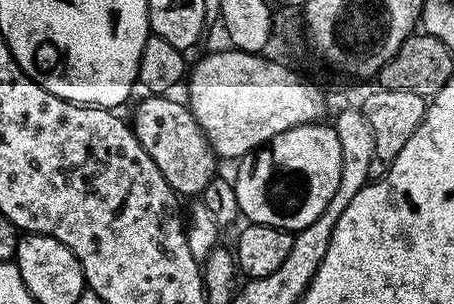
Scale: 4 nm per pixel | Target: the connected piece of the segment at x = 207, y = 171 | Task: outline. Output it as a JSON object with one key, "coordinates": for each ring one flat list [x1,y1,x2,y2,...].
{"coordinates":[[168,94,149,95,148,101,137,110,136,117,131,117,130,127,132,133,138,138,142,150,146,150,146,154,150,154,150,158,154,158,154,166,158,166,158,170,162,170,162,178,166,178,166,182,170,182,170,186,176,191,176,195,181,198,199,197,206,190,206,186,210,186,213,173,217,171,218,157,213,152,212,147,208,145,204,131,198,126,187,103,180,101,179,104,178,101,171,100,172,98]]}

